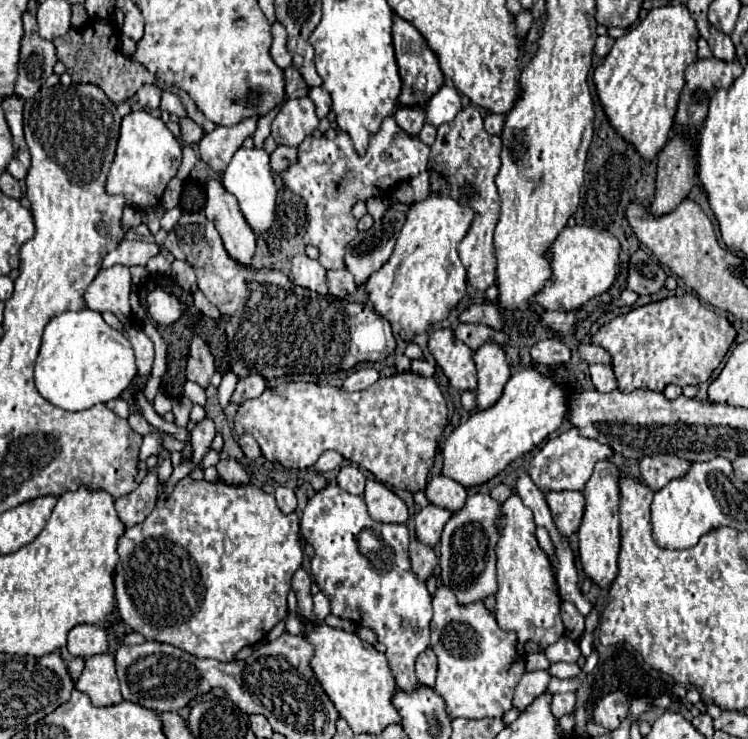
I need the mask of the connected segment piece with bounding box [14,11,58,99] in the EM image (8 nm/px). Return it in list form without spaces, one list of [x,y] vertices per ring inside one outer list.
[[[24,11],[24,37],[20,43],[20,61],[18,61],[18,79],[14,83],[14,93],[20,95],[22,99],[30,99],[34,93],[38,93],[38,89],[42,87],[42,83],[52,75],[52,67],[56,65],[56,49],[52,45],[52,41],[46,41],[38,35],[38,25],[36,19],[30,11]]]

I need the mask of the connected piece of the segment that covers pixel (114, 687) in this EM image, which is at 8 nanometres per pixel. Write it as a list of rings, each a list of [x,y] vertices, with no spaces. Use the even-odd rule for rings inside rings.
[[[108,653],[86,659],[84,671],[76,681],[76,689],[86,693],[96,707],[106,707],[122,701],[120,683],[114,669],[114,657]]]

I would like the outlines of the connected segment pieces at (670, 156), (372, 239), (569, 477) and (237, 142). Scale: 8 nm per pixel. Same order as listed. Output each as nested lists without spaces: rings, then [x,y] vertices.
[[[674,135],[660,151],[656,171],[656,193],[648,209],[654,217],[662,217],[674,211],[696,185],[696,169],[692,163],[694,155],[694,145],[680,135]]]
[[[392,205],[382,217],[382,229],[368,229],[346,245],[344,267],[354,275],[356,285],[362,285],[390,259],[406,211],[406,205]]]
[[[572,427],[564,433],[560,433],[558,437],[548,439],[542,445],[542,449],[530,461],[528,475],[532,477],[536,487],[544,493],[548,493],[548,491],[566,491],[566,489],[582,491],[586,481],[592,475],[594,465],[602,459],[608,459],[610,455],[612,455],[612,449],[608,445],[602,445],[596,439],[586,439],[578,433],[576,427]]]
[[[256,117],[244,119],[238,125],[232,127],[216,127],[212,133],[206,133],[200,143],[200,155],[202,159],[216,171],[222,173],[228,167],[228,161],[236,153],[236,149],[242,147],[242,141],[254,133],[256,129]]]

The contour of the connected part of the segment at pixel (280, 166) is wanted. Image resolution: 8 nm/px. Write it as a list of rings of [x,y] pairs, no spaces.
[[[278,145],[272,153],[270,153],[270,167],[274,173],[284,171],[290,163],[296,161],[296,149],[294,147],[286,147],[286,145]]]

